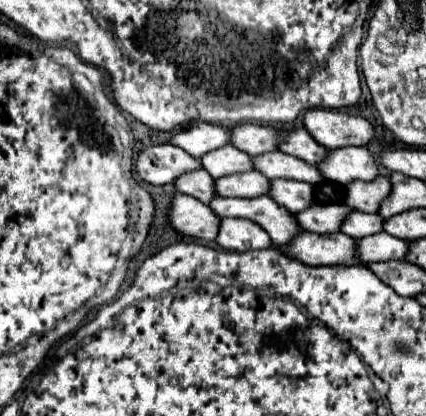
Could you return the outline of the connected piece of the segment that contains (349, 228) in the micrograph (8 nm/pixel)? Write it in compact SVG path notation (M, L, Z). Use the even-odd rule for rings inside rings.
M352 212L352 216L348 216L348 220L344 220L344 224L340 224L340 232L344 232L346 236L352 238L364 238L376 232L382 232L382 218L376 214L366 214L366 212Z

